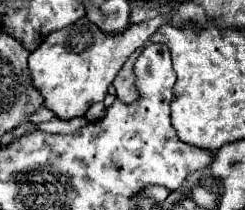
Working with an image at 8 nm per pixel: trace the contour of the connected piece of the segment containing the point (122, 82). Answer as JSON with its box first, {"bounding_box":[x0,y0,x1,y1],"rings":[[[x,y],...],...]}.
{"bounding_box":[114,57,139,103],"rings":[[[130,57],[126,61],[126,65],[122,67],[118,79],[114,81],[114,87],[116,87],[116,97],[122,103],[134,103],[136,101],[139,94],[135,87],[134,57]]]}

